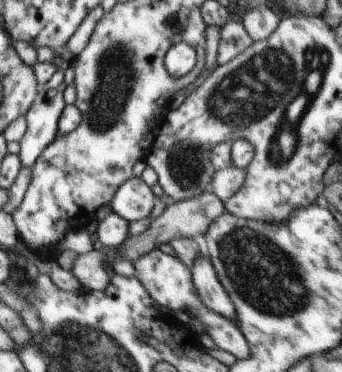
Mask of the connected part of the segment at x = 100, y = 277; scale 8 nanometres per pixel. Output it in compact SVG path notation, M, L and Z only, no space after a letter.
M92 249L74 262L72 274L86 291L103 291L111 281L112 272L103 266L104 253Z

